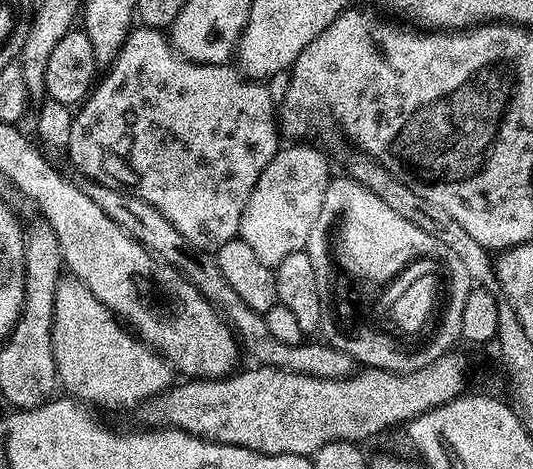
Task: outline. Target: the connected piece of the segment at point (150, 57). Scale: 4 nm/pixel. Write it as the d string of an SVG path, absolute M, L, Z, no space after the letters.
M144 25L134 26L130 30L127 41L123 41L123 49L119 49L119 57L115 57L115 61L108 64L106 71L109 72L96 80L91 94L80 104L81 112L77 111L73 116L67 153L70 161L78 167L78 172L111 189L119 189L147 201L147 205L159 209L159 213L163 213L163 217L167 217L167 221L171 221L171 225L175 225L175 229L179 229L179 233L183 233L183 237L187 237L187 241L191 241L191 245L201 251L216 253L223 245L227 245L227 241L238 238L243 209L251 197L251 189L255 189L255 181L259 181L263 169L267 169L267 165L279 150L279 107L275 99L273 103L272 93L265 88L268 86L264 82L246 77L233 65L192 63L175 50L164 30Z

